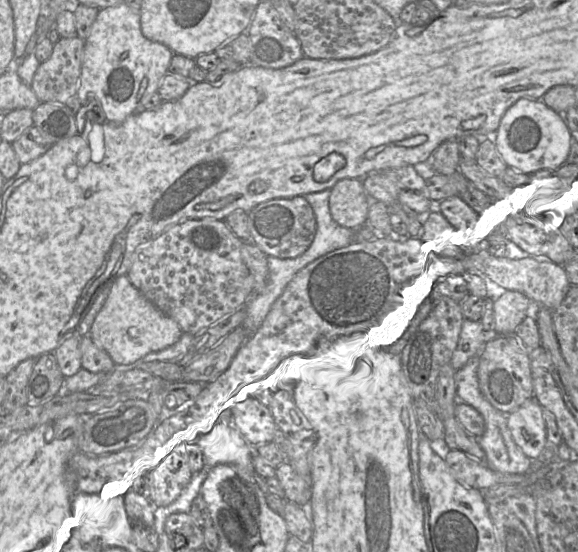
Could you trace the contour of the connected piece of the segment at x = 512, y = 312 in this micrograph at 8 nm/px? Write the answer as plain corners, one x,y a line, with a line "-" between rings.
507,290
493,302
493,320
489,330
496,332
514,332
516,325
524,314
529,312
533,302
525,294
515,290

